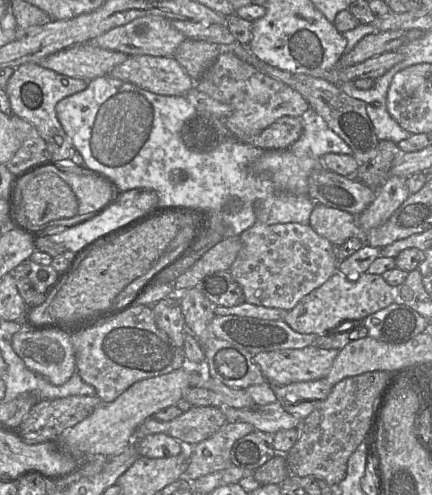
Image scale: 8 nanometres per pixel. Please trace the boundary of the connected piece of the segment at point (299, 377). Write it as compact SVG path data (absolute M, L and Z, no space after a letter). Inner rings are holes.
M314 345L302 349L284 349L271 352L261 352L253 356L259 365L267 382L275 386L284 386L295 382L324 379L340 350L321 349Z

